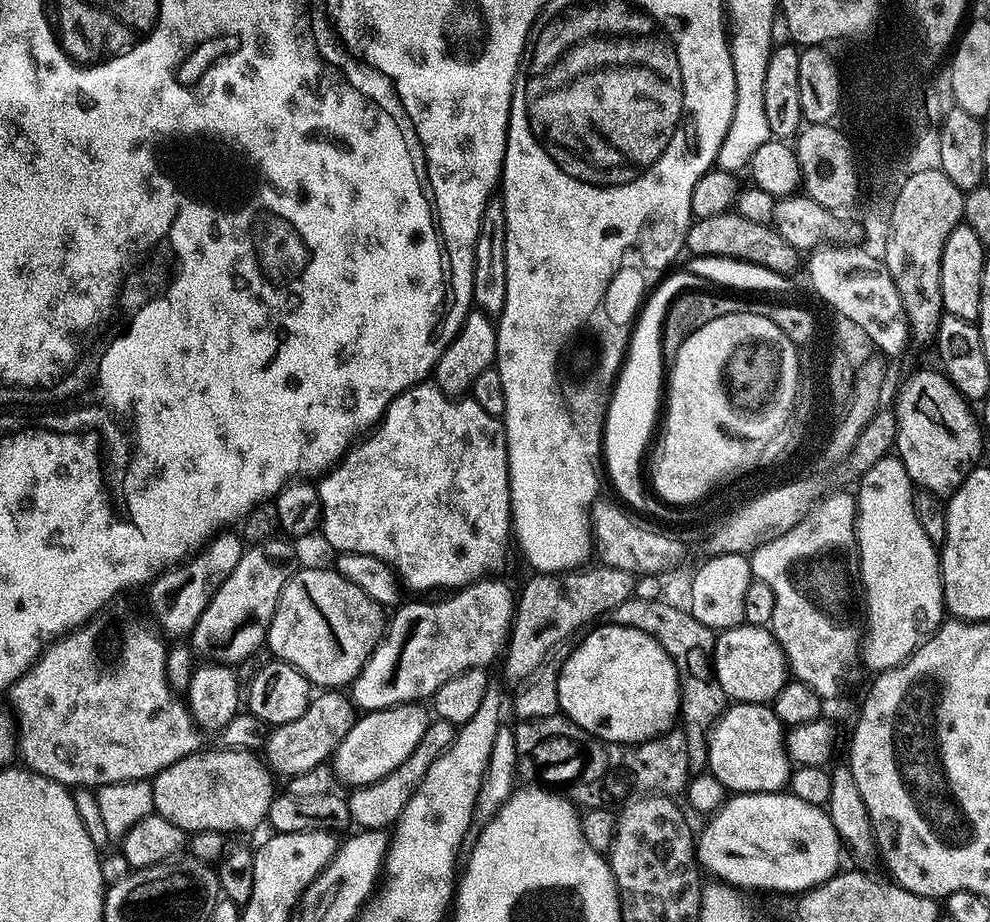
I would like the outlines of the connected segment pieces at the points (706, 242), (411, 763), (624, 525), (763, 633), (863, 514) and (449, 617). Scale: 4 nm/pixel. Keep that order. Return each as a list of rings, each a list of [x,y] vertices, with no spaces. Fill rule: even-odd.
[[[729,210],[714,214],[710,218],[699,218],[688,230],[686,248],[693,257],[721,256],[726,259],[745,260],[772,270],[782,276],[791,277],[796,267],[801,267],[801,253],[771,223],[750,222],[750,218],[740,215],[739,211]]]
[[[439,718],[433,719],[429,723],[426,734],[422,734],[422,738],[414,746],[414,750],[406,758],[406,762],[402,762],[402,766],[390,770],[390,774],[386,774],[378,782],[363,784],[361,788],[352,788],[349,791],[350,794],[347,793],[346,796],[352,824],[360,830],[391,829],[403,815],[404,807],[408,804],[409,797],[419,787],[421,777],[432,763],[451,746],[456,738],[456,733],[457,729],[450,722]]]
[[[597,499],[590,509],[590,515],[594,552],[597,557],[601,556],[604,559],[601,561],[607,567],[630,572],[637,577],[656,576],[660,578],[664,573],[674,571],[685,563],[683,561],[684,544],[678,537],[667,536],[664,532],[655,532],[652,528],[643,528],[642,525],[635,524],[619,503],[611,504],[610,501],[604,499]]]
[[[740,624],[737,628],[723,629],[716,637],[714,653],[716,677],[729,701],[742,704],[768,704],[776,699],[784,683],[790,678],[788,659],[780,648],[780,643],[767,627],[759,628],[753,624]]]
[[[895,454],[883,456],[878,462],[874,462],[874,466],[870,466],[870,470],[866,470],[863,476],[859,477],[858,484],[860,484],[860,489],[855,489],[854,492],[856,497],[856,545],[860,548],[860,584],[862,585],[862,599],[866,605],[866,639],[862,644],[862,660],[867,667],[869,664],[873,668],[873,673],[879,674],[887,668],[895,668],[916,651],[922,640],[916,619],[936,620],[935,622],[945,619],[944,581],[940,579],[940,557],[937,545],[932,543],[926,530],[922,530],[922,522],[918,522],[918,518],[914,514],[914,485],[910,474],[906,474],[906,466],[900,461],[900,457]]]
[[[485,578],[453,591],[449,600],[437,604],[401,603],[391,613],[386,624],[383,640],[375,650],[366,666],[356,675],[350,685],[350,699],[357,709],[364,712],[377,712],[380,708],[391,708],[394,704],[411,704],[430,698],[450,678],[471,668],[484,668],[492,659],[505,651],[508,637],[512,631],[514,615],[514,592],[511,592],[500,578]]]

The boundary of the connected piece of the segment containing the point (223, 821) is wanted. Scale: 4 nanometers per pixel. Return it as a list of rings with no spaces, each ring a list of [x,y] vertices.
[[[219,746],[213,752],[201,750],[192,752],[186,758],[166,766],[151,781],[153,790],[153,806],[155,815],[174,822],[186,834],[195,834],[214,830],[225,834],[232,832],[248,832],[267,821],[270,802],[274,795],[272,789],[273,773],[263,759],[256,757],[257,753],[243,748]]]

